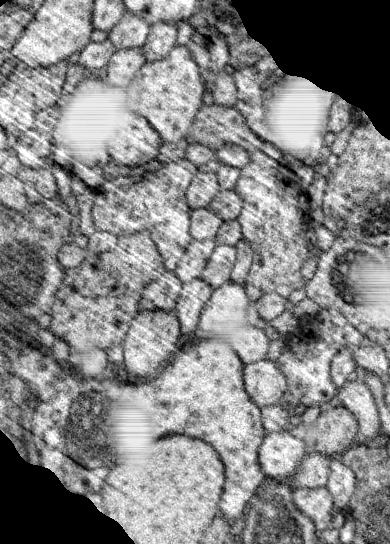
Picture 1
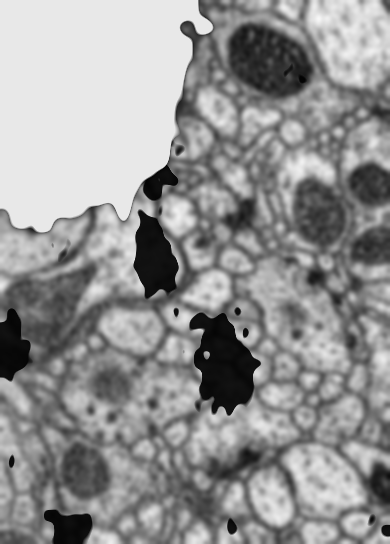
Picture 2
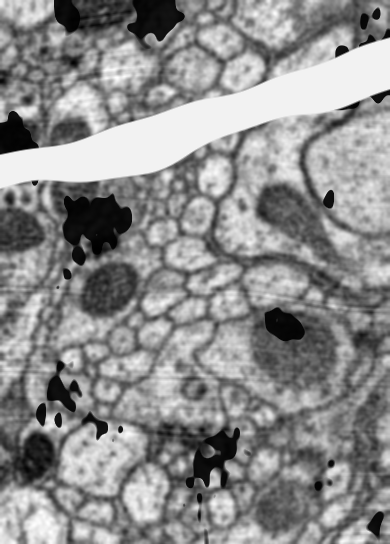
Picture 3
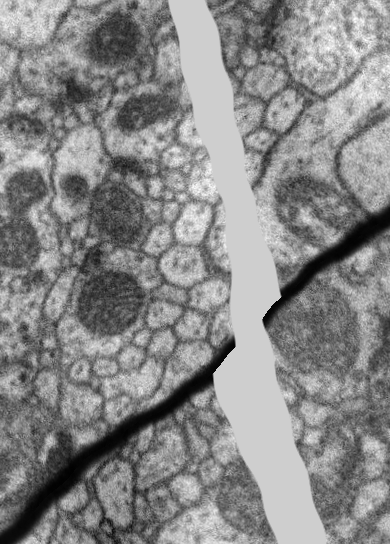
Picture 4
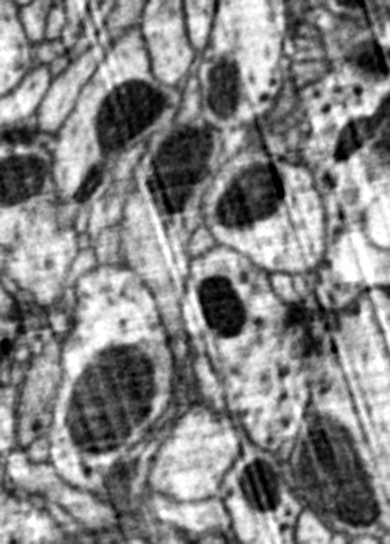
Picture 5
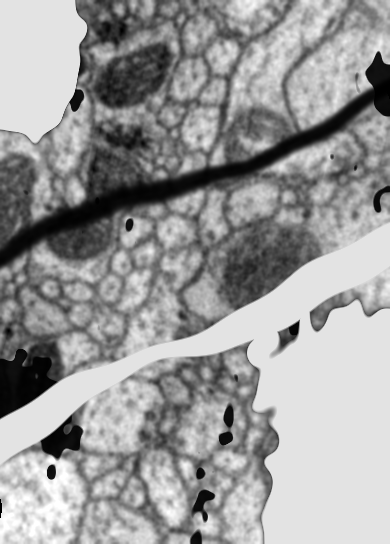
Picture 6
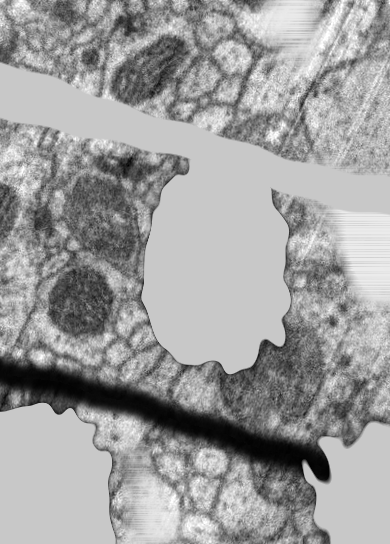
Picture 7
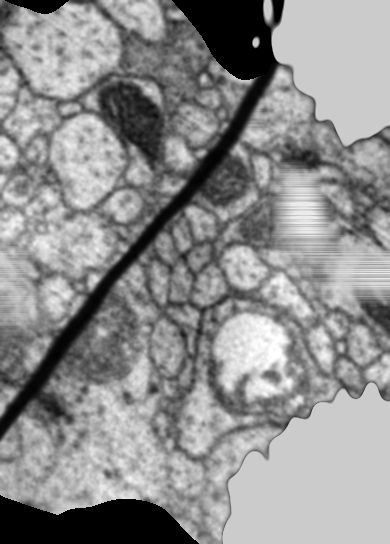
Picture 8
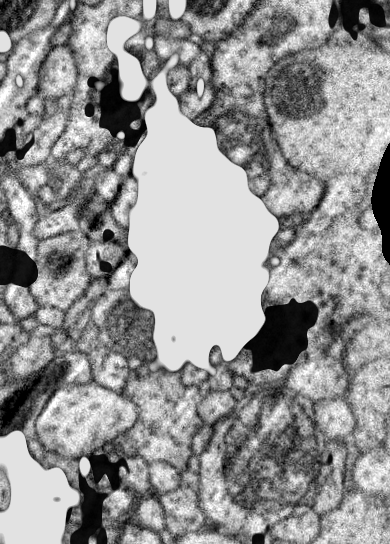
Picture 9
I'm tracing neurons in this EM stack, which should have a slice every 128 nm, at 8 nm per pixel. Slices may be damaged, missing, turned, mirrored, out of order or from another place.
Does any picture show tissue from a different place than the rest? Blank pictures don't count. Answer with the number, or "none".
5

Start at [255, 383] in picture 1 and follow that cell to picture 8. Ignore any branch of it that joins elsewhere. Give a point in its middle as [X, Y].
[320, 345]

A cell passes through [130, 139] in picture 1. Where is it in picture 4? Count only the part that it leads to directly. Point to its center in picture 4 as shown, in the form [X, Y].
[115, 489]

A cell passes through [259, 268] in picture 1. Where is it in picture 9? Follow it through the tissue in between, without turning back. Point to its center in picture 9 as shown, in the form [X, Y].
[60, 278]

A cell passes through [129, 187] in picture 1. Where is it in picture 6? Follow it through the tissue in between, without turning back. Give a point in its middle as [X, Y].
[155, 333]

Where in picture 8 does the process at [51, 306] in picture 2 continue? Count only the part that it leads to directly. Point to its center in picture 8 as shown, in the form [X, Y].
[250, 365]

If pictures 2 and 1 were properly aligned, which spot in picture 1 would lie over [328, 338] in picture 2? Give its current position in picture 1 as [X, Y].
[276, 192]

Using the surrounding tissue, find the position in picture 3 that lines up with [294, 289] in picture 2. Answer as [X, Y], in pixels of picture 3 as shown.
[107, 271]

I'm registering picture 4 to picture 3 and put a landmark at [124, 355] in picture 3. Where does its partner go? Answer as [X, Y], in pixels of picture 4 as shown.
[130, 374]

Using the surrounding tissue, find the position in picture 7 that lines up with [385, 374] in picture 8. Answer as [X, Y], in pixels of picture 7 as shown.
[223, 44]

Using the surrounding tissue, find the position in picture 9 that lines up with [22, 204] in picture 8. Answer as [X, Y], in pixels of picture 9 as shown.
[151, 468]

